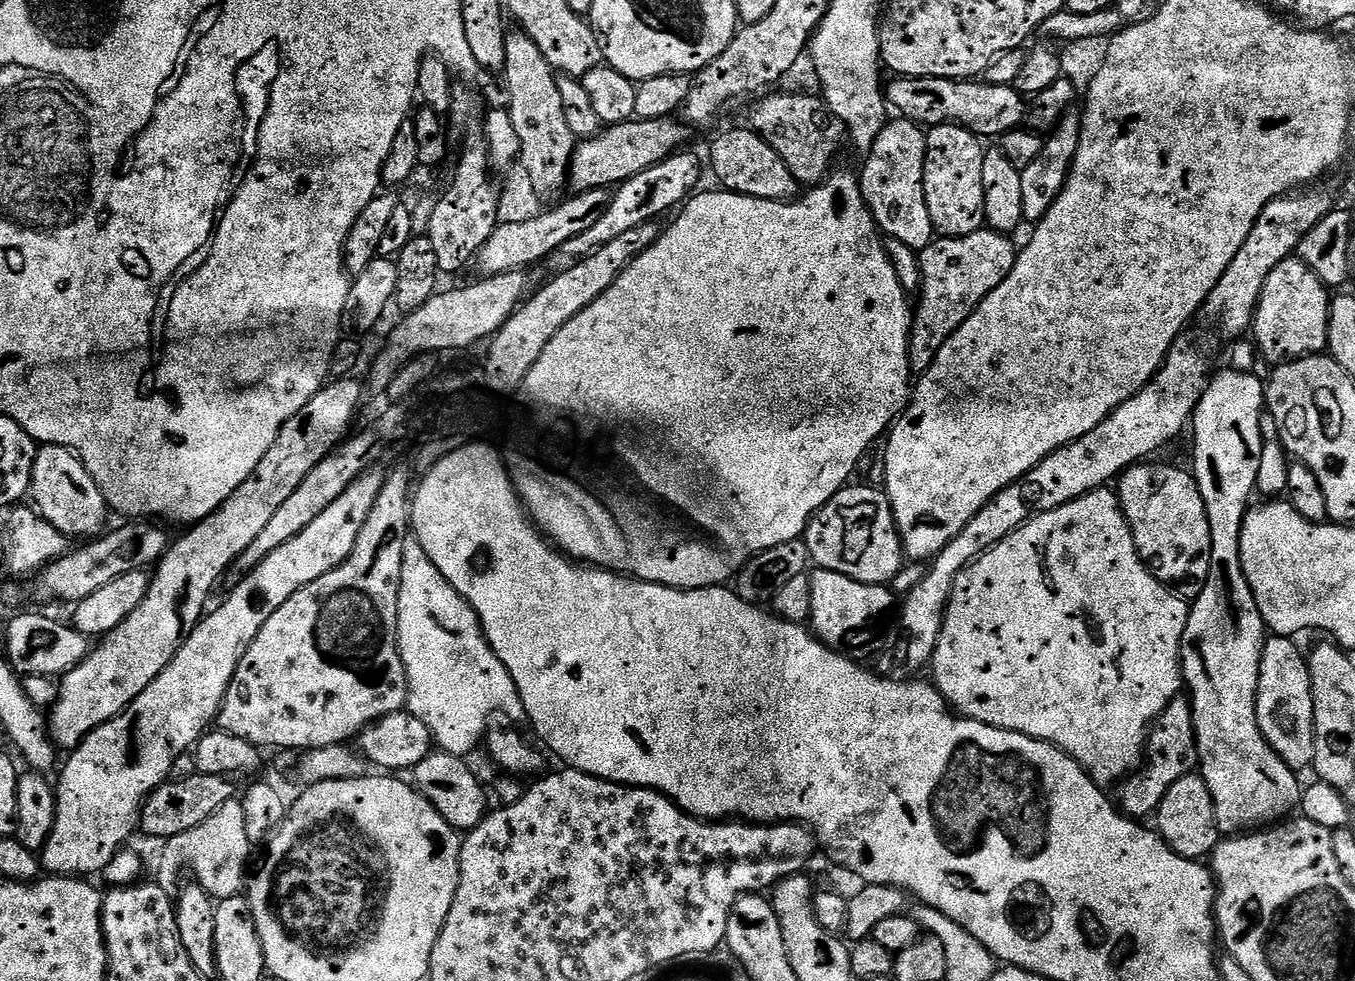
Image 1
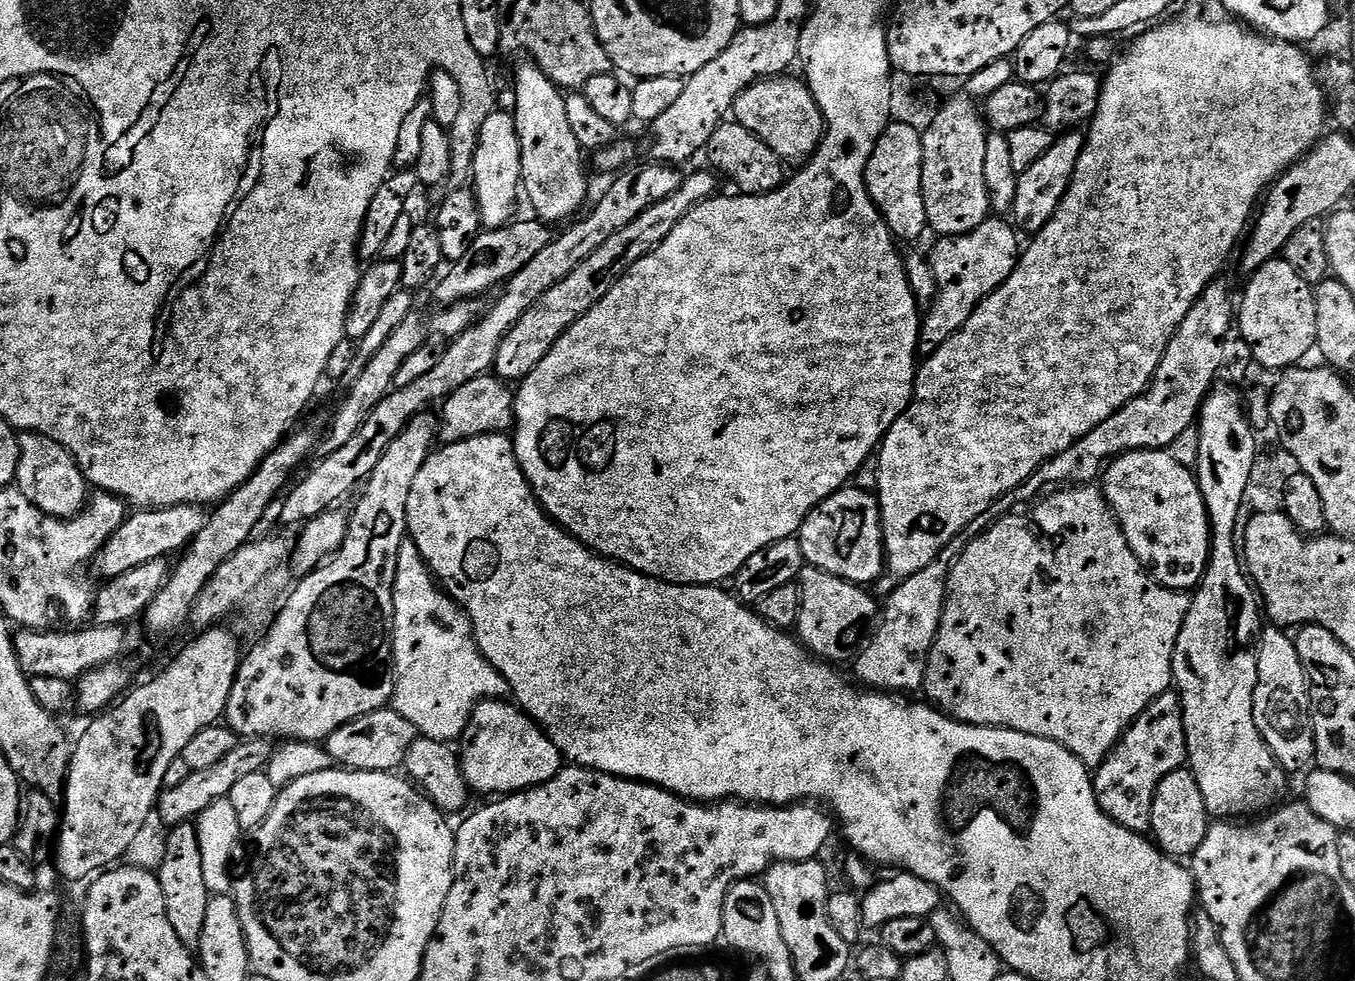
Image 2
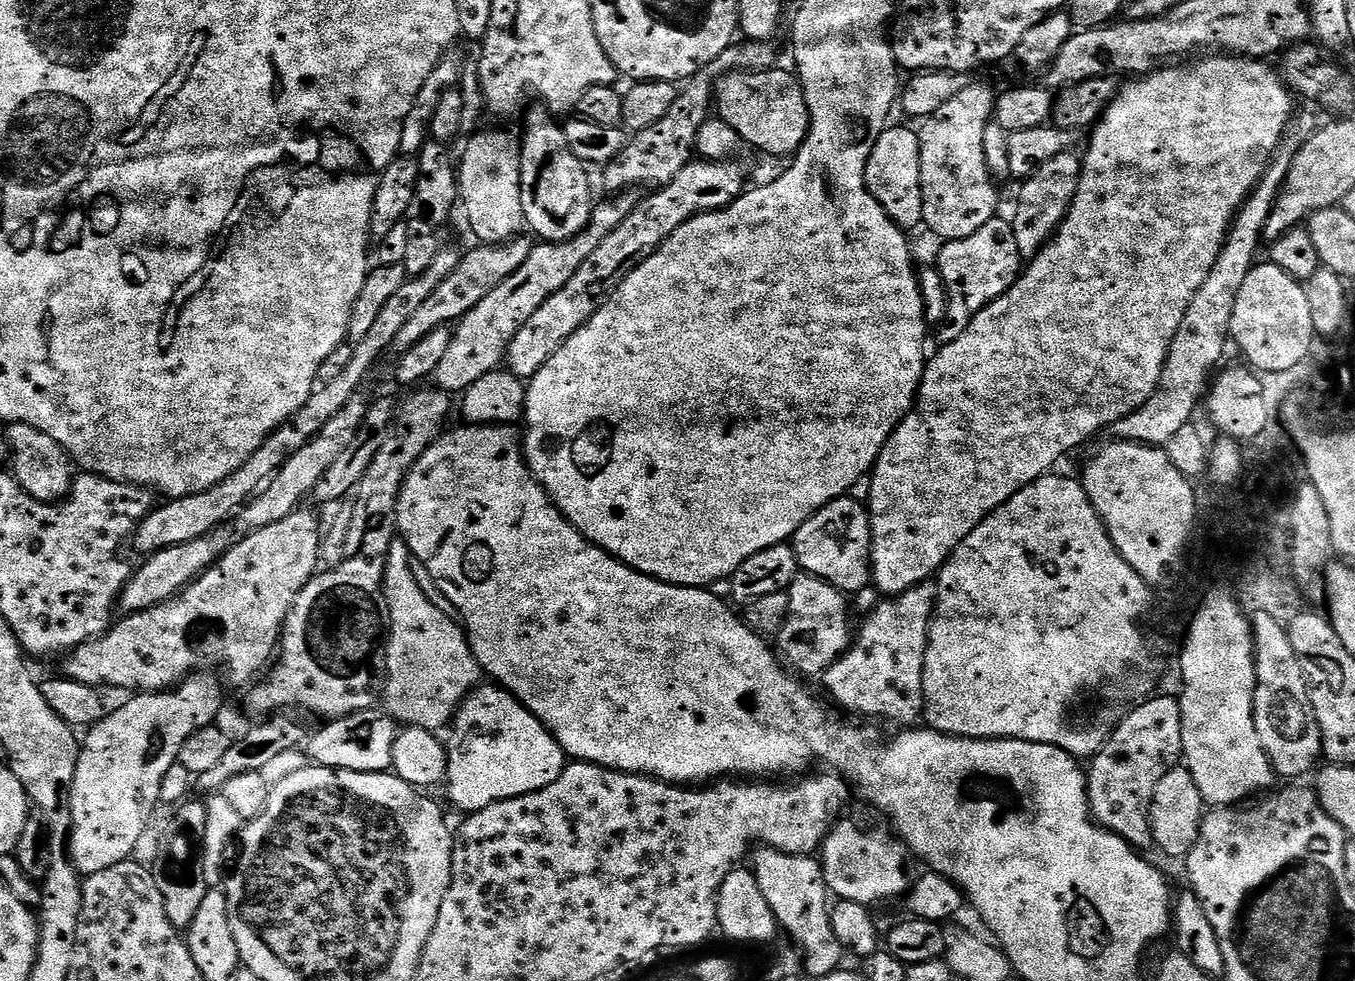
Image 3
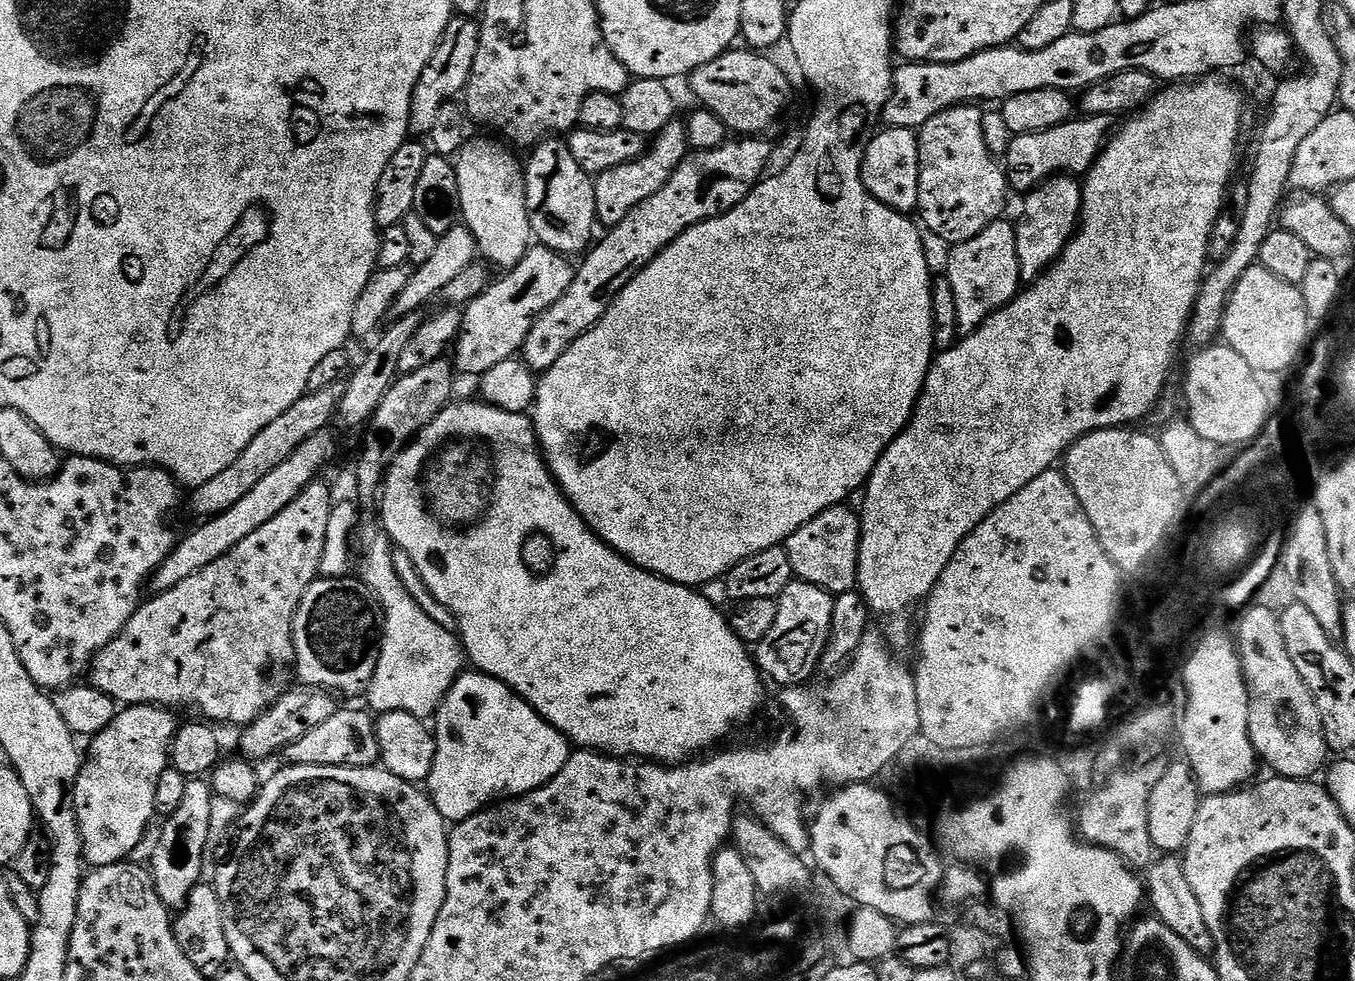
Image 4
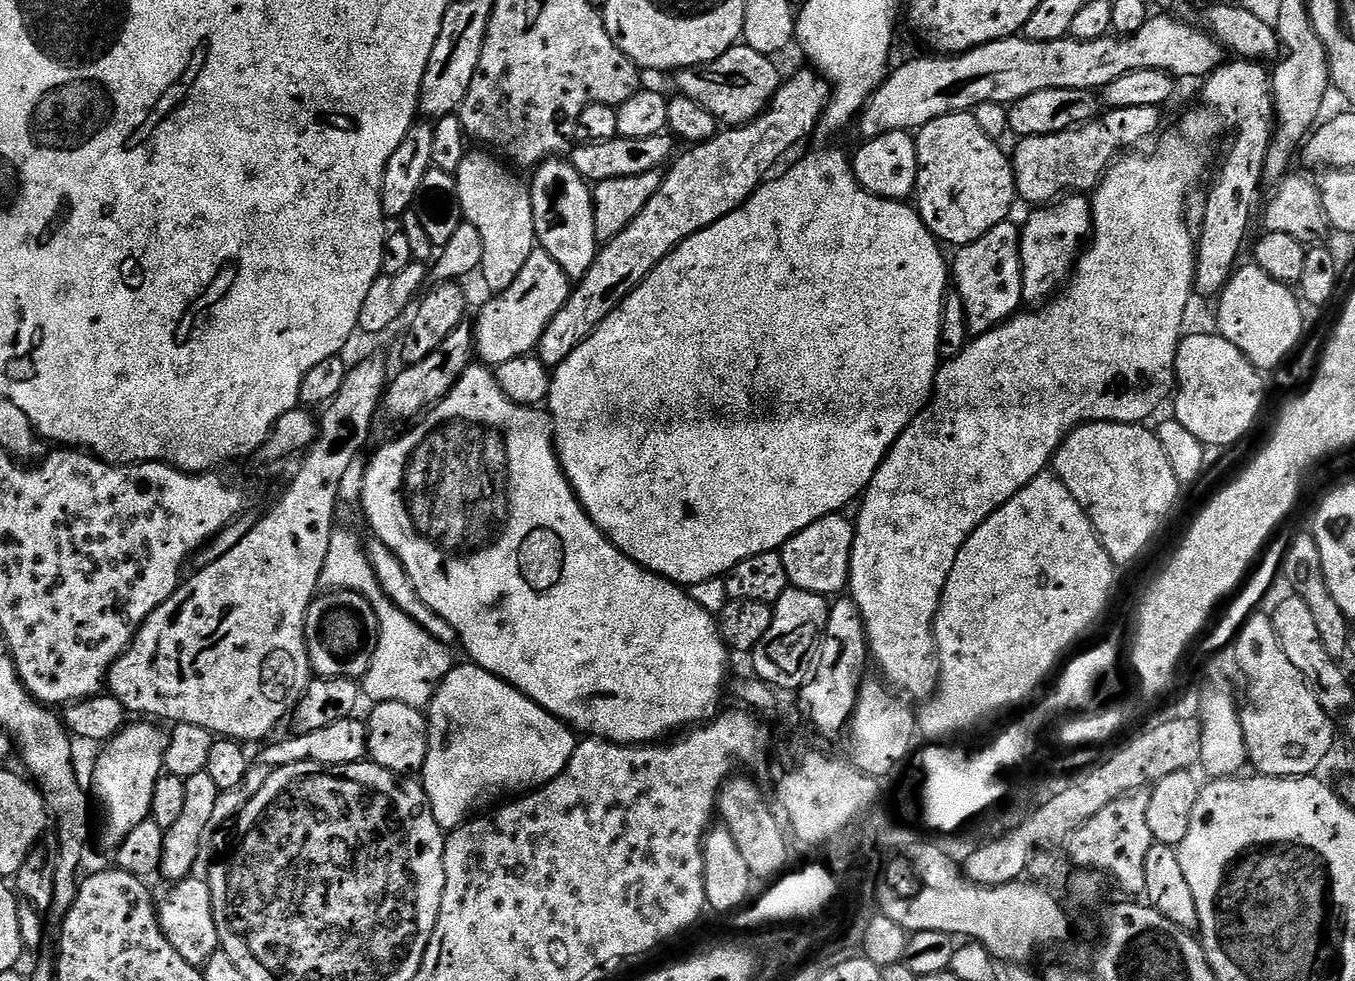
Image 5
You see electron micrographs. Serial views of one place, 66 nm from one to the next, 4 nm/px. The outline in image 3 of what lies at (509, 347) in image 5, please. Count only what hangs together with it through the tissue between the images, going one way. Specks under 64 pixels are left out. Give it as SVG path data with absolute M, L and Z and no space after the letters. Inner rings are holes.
M629 190L619 193L615 198L604 198L604 200L595 205L592 209L590 222L585 226L584 231L580 232L574 238L563 240L557 244L540 242L533 247L530 258L498 286L498 290L490 290L474 310L467 312L465 316L455 325L452 333L452 341L446 349L446 355L442 362L438 362L438 370L434 370L431 379L435 387L449 394L463 394L482 374L490 374L497 371L505 363L508 355L508 347L518 330L526 326L527 320L533 316L534 310L550 298L550 294L558 294L566 282L602 246L602 238L606 238L626 218L633 210L639 206L642 196L639 191Z

